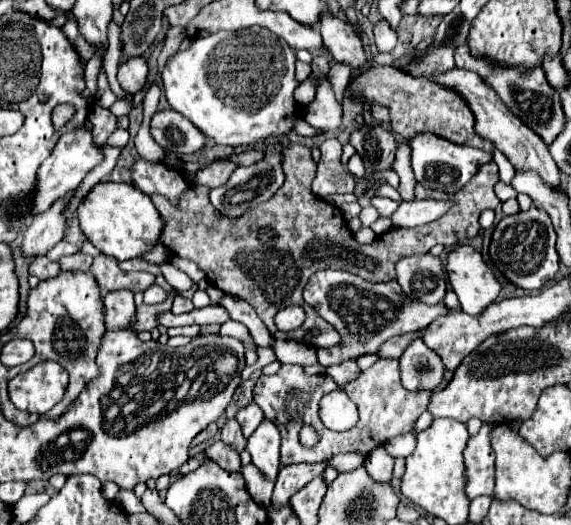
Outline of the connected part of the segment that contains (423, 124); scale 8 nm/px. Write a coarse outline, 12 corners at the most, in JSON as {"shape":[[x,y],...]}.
{"shape":[[375,65],[353,89],[387,105],[403,139],[431,131],[495,151],[453,89]]}

